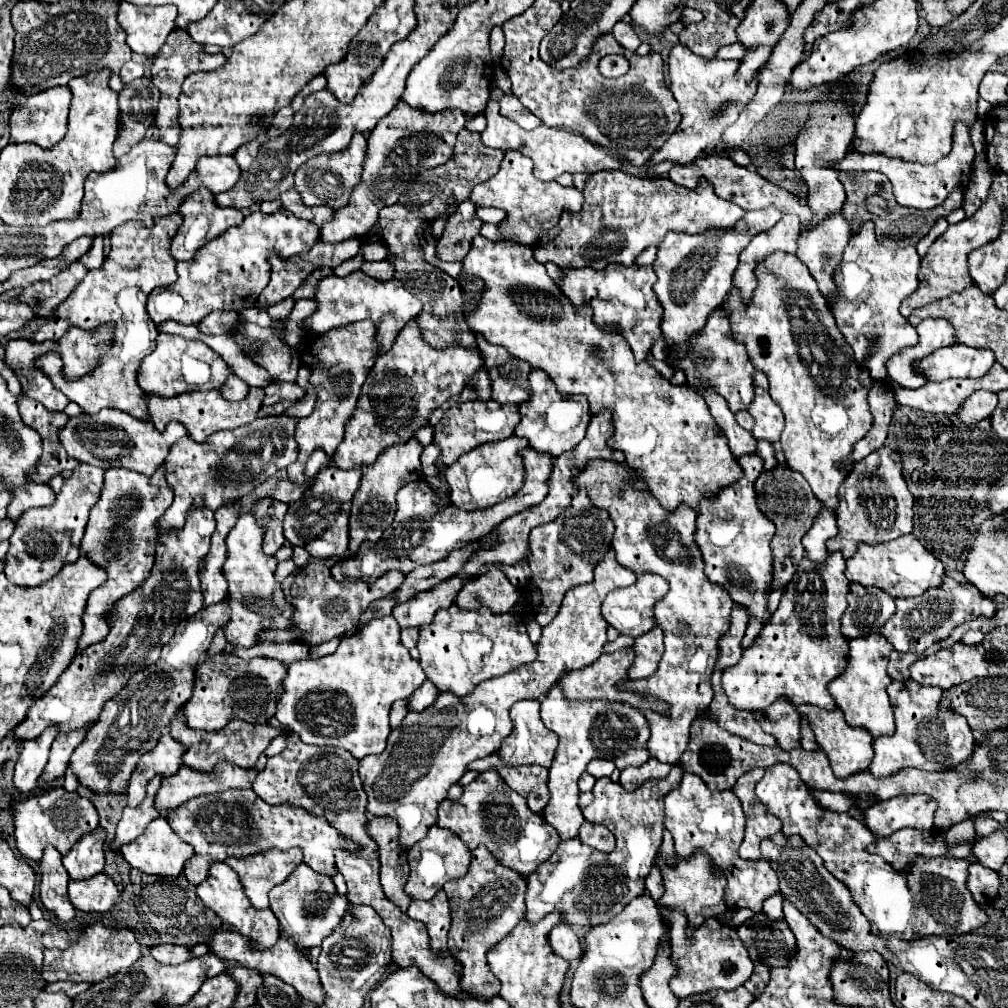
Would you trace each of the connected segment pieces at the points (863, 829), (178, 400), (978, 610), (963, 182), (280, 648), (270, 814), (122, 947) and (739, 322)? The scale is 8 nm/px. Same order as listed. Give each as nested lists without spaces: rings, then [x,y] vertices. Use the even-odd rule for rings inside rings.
[[[776,763],[766,769],[764,777],[756,785],[756,795],[760,803],[782,821],[782,833],[786,837],[800,835],[804,843],[824,859],[826,869],[848,885],[856,905],[868,917],[872,933],[918,939],[946,933],[962,935],[986,923],[984,909],[976,905],[966,889],[966,869],[970,861],[917,856],[906,873],[896,871],[890,863],[882,861],[882,857],[866,851],[866,845],[876,843],[876,837],[860,819],[820,807],[800,775],[784,763]]]
[[[250,387],[248,395],[242,401],[228,401],[228,399],[222,397],[222,393],[218,389],[212,389],[212,391],[188,391],[188,393],[172,397],[172,399],[160,399],[160,397],[148,395],[148,409],[150,409],[152,423],[156,425],[158,431],[164,431],[164,427],[170,421],[180,421],[188,429],[190,437],[194,441],[202,443],[208,435],[212,435],[216,431],[236,429],[240,425],[252,423],[254,419],[268,417],[268,415],[282,415],[288,407],[294,405],[294,401],[282,401],[280,405],[266,407],[262,403],[262,399],[264,399],[264,389],[262,387]]]
[[[942,577],[940,587],[932,587],[924,591],[924,595],[918,597],[898,597],[896,599],[896,613],[884,623],[880,633],[894,645],[894,649],[902,653],[924,653],[926,647],[932,643],[946,639],[954,627],[978,617],[994,617],[996,603],[988,597],[984,597],[974,585],[958,583],[952,577]],[[924,597],[932,597],[930,601],[924,601]]]
[[[955,125],[952,140],[951,152],[934,165],[908,165],[904,161],[896,161],[890,157],[880,157],[880,155],[864,157],[864,155],[858,155],[856,151],[852,151],[840,163],[836,163],[836,169],[840,169],[840,171],[880,171],[890,179],[890,183],[894,187],[894,197],[902,207],[934,209],[948,197],[950,191],[965,191],[971,180],[972,165],[976,154],[968,129],[964,129],[964,125]]]
[[[336,637],[332,641],[326,641],[324,645],[304,645],[304,643],[284,643],[284,645],[262,645],[256,643],[254,647],[236,647],[234,653],[242,659],[254,659],[254,657],[272,657],[284,663],[294,663],[298,659],[320,659],[328,653],[334,653],[342,637]]]
[[[226,789],[222,793],[196,797],[180,807],[180,813],[176,813],[176,817],[168,817],[168,823],[182,841],[194,847],[194,857],[184,867],[184,875],[192,885],[206,881],[212,863],[224,861],[228,857],[248,857],[264,849],[288,851],[290,847],[308,849],[308,865],[314,871],[332,877],[334,851],[356,849],[348,839],[340,837],[324,817],[306,813],[300,807],[268,805],[252,789]],[[256,841],[262,849],[256,849]]]
[[[101,923],[90,925],[80,933],[78,941],[62,951],[52,951],[44,955],[44,967],[42,967],[42,979],[46,983],[52,981],[86,981],[96,983],[104,977],[112,977],[112,973],[118,973],[120,969],[130,969],[136,959],[142,955],[140,943],[128,929],[107,928]],[[68,967],[76,971],[68,971]]]
[[[776,251],[758,263],[756,275],[758,287],[754,289],[750,303],[744,303],[740,289],[732,287],[722,309],[728,313],[732,337],[748,347],[752,365],[768,377],[770,395],[786,417],[786,427],[782,431],[780,443],[788,459],[788,467],[800,471],[810,483],[814,495],[834,511],[838,505],[838,487],[848,475],[848,469],[854,465],[854,461],[846,455],[852,451],[852,445],[872,428],[872,415],[866,401],[872,377],[868,375],[868,369],[862,369],[854,361],[854,353],[844,335],[838,331],[836,321],[826,305],[826,299],[818,291],[814,277],[804,267],[804,263],[798,261],[796,255]]]

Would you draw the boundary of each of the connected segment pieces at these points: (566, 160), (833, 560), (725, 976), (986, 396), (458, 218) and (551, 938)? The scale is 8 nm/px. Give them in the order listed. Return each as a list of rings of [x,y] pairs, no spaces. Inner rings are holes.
[[[490,99],[486,105],[486,119],[488,119],[488,127],[482,133],[484,145],[496,147],[502,151],[516,149],[522,155],[530,157],[534,161],[534,175],[540,181],[554,181],[562,173],[598,173],[604,169],[620,169],[620,161],[606,155],[604,149],[600,149],[598,145],[592,145],[588,139],[584,139],[578,133],[570,133],[564,129],[552,129],[546,125],[540,125],[532,131],[524,131],[514,121],[498,113],[498,101],[494,99]]]
[[[834,551],[828,553],[828,559],[824,563],[814,563],[806,555],[800,561],[792,581],[786,585],[780,605],[776,613],[770,617],[770,621],[762,627],[762,631],[754,637],[750,647],[742,649],[742,657],[736,665],[726,667],[722,671],[722,687],[728,695],[730,705],[736,709],[764,709],[778,697],[790,699],[794,705],[798,703],[810,703],[824,709],[834,709],[836,703],[832,695],[828,693],[826,685],[844,669],[844,657],[848,651],[848,639],[840,631],[840,619],[848,607],[846,595],[848,595],[848,579],[844,577],[844,557],[842,553]]]
[[[664,911],[664,915],[670,919],[670,943],[672,943],[674,963],[680,967],[680,973],[676,975],[676,979],[670,981],[670,989],[678,999],[684,999],[694,993],[706,993],[712,989],[732,991],[752,975],[752,969],[754,969],[752,959],[748,957],[748,951],[738,939],[734,927],[720,923],[718,919],[708,919],[688,939],[684,933],[686,929],[684,917],[668,911]]]
[[[978,390],[960,405],[960,409],[954,413],[954,417],[960,423],[966,423],[966,425],[976,424],[981,420],[988,419],[997,403],[997,394],[986,390]]]
[[[466,199],[446,219],[444,233],[436,242],[436,256],[442,261],[462,261],[470,249],[472,237],[480,235],[482,221],[476,219],[474,209],[476,205]]]
[[[556,925],[550,935],[548,935],[548,943],[552,947],[552,951],[564,959],[578,959],[582,955],[582,947],[580,947],[580,939],[578,935],[572,931],[572,927],[568,925]]]

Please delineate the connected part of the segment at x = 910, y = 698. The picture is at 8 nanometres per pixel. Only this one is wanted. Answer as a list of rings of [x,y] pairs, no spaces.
[[[912,679],[892,681],[888,687],[888,697],[896,717],[896,731],[890,737],[882,735],[874,739],[874,759],[870,771],[876,777],[884,777],[904,767],[916,767],[926,771],[948,771],[960,767],[972,757],[976,741],[964,717],[956,713],[942,713],[938,709],[942,689],[924,687]]]

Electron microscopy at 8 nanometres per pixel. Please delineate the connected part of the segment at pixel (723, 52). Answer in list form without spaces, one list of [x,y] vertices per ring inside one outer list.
[[[734,43],[734,45],[728,45],[728,47],[720,47],[716,57],[718,59],[742,59],[744,55],[744,47],[740,43]]]

